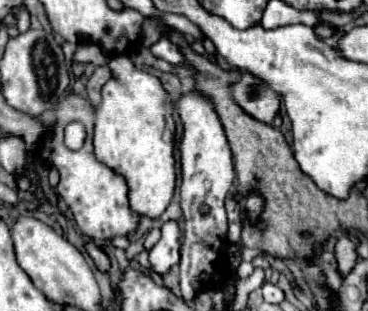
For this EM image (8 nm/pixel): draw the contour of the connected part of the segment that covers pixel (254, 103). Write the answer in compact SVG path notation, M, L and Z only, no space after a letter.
M244 73L240 81L230 85L234 101L244 113L262 123L272 123L280 109L280 97L262 79L252 73Z

